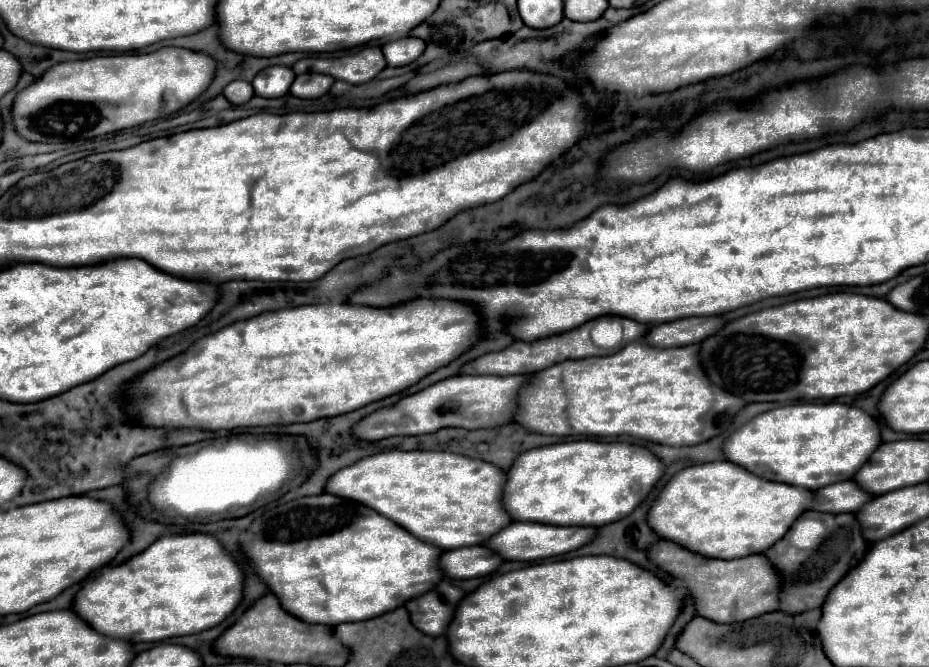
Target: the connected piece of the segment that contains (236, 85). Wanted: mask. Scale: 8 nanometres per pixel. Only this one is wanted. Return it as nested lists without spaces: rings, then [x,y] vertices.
[[[232,81],[224,87],[224,97],[232,103],[232,105],[244,105],[254,97],[254,89],[248,81]]]

